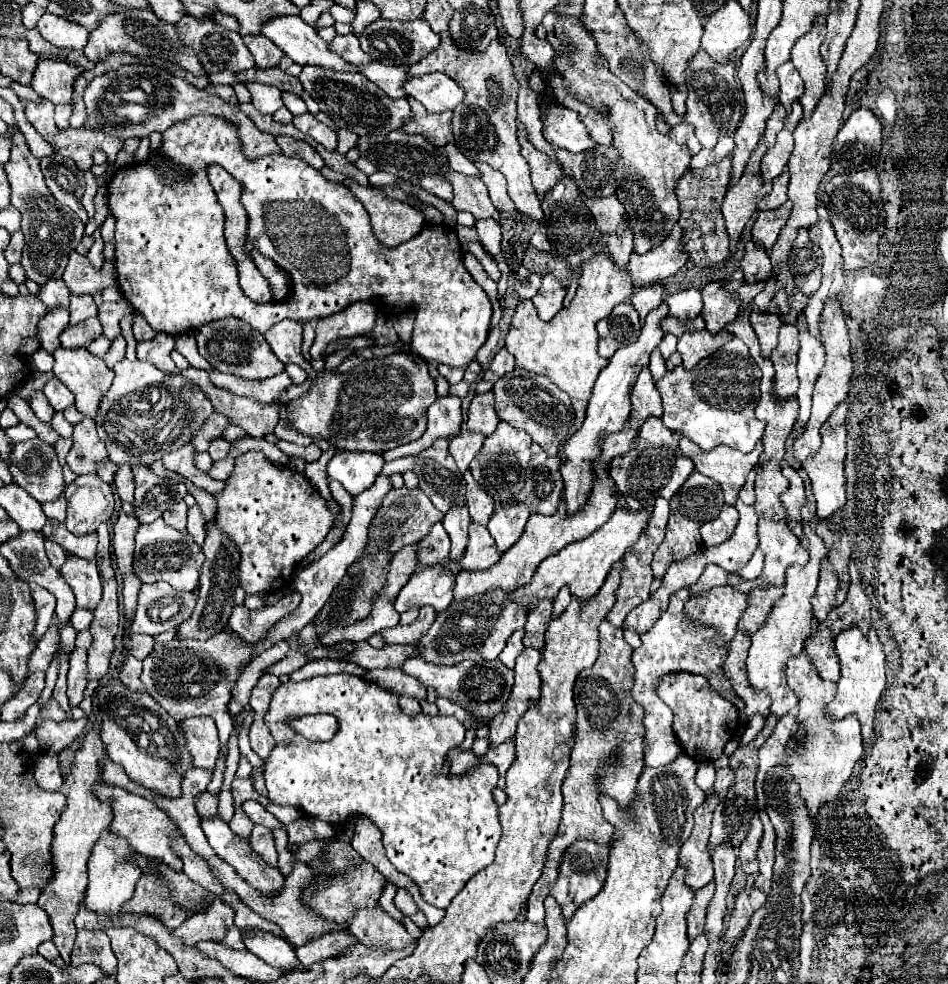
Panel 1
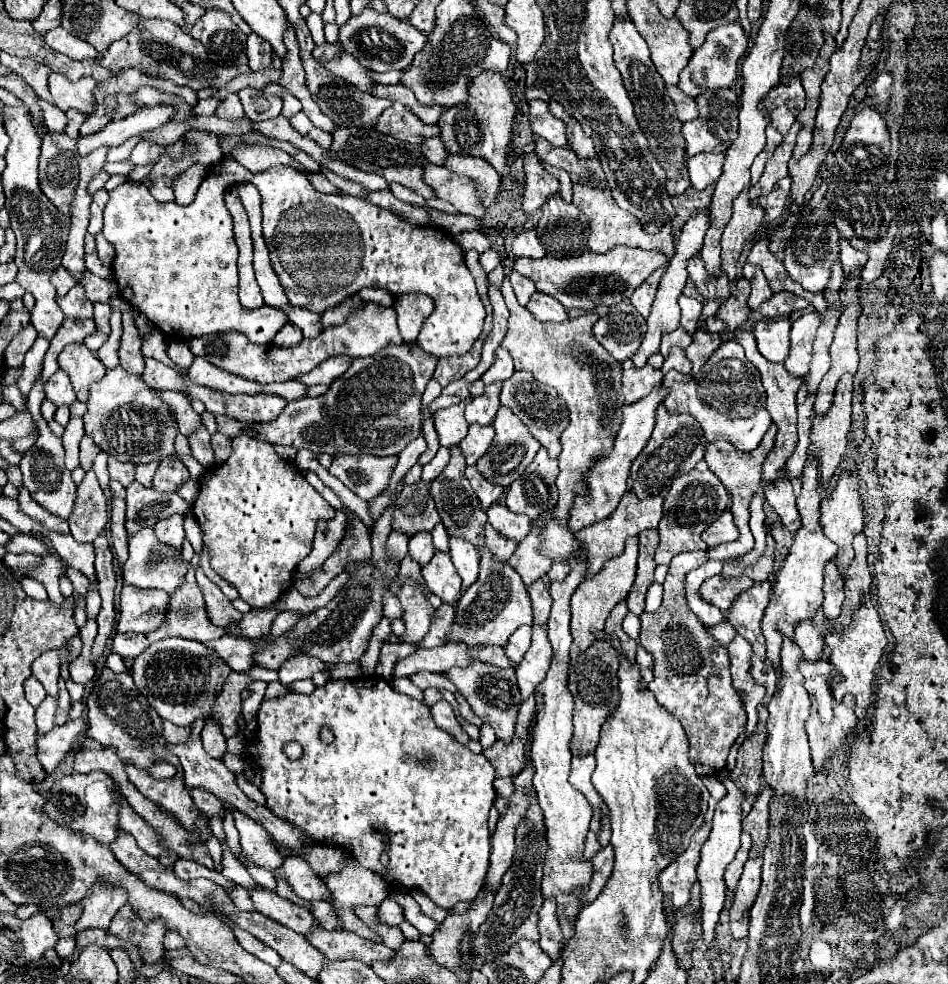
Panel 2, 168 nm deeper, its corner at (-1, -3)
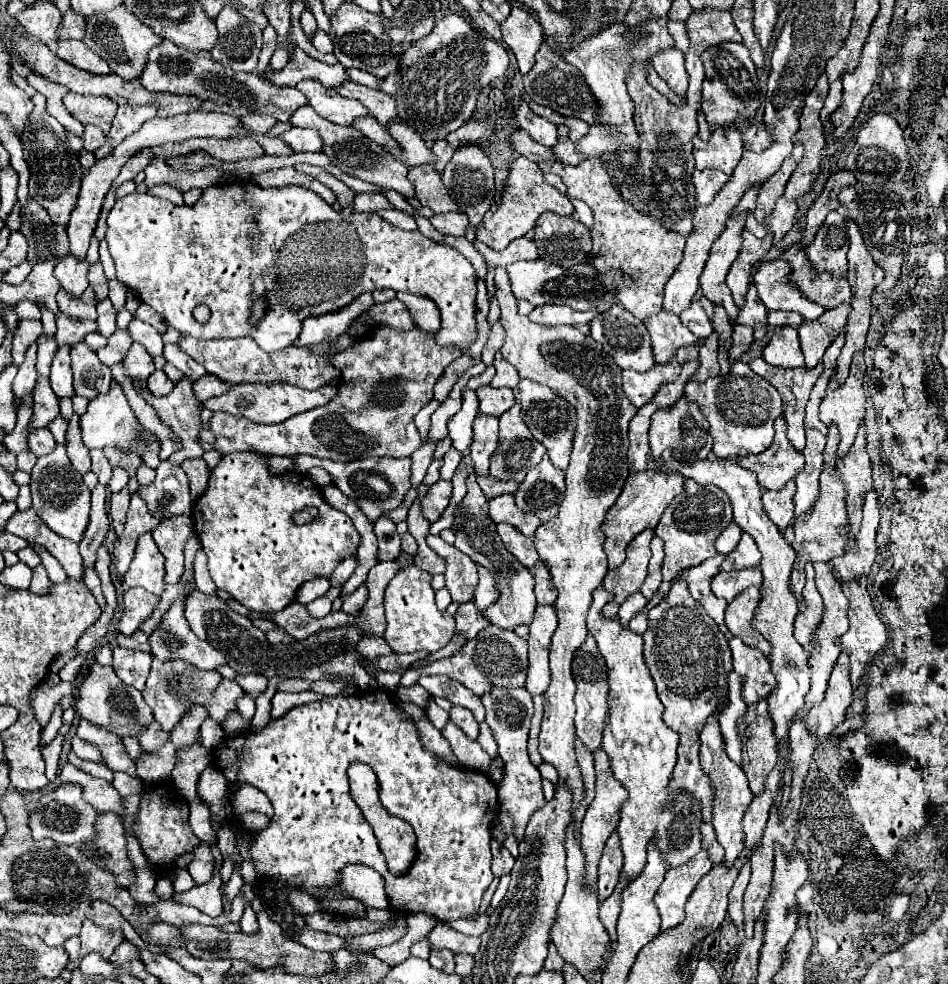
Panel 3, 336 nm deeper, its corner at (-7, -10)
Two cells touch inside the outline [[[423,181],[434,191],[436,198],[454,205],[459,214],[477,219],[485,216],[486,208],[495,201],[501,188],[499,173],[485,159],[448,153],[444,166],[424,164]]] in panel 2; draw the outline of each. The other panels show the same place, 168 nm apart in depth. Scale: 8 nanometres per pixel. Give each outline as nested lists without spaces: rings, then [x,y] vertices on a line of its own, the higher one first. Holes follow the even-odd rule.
[[[448,153],[444,166],[449,171],[472,180],[475,191],[481,199],[481,204],[485,208],[495,201],[501,188],[500,176],[485,159],[471,155]]]
[[[424,164],[423,181],[434,191],[436,198],[454,205],[459,214],[477,219],[485,216],[486,208],[481,204],[474,183],[445,166]]]

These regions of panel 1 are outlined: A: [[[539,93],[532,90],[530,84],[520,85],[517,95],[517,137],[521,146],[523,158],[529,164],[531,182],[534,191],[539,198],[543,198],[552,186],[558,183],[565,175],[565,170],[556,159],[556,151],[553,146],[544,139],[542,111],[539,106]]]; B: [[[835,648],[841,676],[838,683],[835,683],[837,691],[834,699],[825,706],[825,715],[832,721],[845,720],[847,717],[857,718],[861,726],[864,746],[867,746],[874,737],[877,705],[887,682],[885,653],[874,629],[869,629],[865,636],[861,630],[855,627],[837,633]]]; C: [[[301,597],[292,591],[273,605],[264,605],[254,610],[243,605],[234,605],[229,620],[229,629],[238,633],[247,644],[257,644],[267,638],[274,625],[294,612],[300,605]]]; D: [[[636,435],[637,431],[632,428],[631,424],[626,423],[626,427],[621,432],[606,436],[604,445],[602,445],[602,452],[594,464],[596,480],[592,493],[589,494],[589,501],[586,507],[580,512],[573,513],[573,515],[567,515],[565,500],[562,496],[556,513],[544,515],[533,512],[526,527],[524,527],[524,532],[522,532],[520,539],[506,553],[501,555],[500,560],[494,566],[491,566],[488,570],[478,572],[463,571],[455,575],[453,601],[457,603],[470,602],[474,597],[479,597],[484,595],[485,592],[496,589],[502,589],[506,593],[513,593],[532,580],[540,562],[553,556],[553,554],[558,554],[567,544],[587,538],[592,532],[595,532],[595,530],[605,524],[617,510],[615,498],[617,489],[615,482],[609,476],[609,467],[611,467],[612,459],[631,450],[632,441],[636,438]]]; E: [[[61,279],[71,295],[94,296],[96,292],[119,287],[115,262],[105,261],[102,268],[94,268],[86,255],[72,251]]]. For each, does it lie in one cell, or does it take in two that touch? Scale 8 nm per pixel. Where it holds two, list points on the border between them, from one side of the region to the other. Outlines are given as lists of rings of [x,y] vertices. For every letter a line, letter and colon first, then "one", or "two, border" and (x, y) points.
A: two, border (517, 121), (519, 120), (527, 129), (528, 139), (538, 149), (557, 159)
B: one
C: one
D: one
E: one

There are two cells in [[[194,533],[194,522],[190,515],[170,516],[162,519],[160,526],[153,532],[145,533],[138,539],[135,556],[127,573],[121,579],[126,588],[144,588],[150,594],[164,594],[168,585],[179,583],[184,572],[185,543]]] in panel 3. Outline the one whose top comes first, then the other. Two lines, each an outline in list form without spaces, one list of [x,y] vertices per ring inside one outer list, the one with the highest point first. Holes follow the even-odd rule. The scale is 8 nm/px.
[[[177,515],[162,519],[160,526],[150,533],[158,550],[165,557],[166,583],[179,583],[184,572],[185,543],[195,534],[192,517]]]
[[[145,533],[138,539],[135,556],[121,579],[126,588],[144,588],[157,597],[166,591],[165,557],[158,550],[151,533]]]

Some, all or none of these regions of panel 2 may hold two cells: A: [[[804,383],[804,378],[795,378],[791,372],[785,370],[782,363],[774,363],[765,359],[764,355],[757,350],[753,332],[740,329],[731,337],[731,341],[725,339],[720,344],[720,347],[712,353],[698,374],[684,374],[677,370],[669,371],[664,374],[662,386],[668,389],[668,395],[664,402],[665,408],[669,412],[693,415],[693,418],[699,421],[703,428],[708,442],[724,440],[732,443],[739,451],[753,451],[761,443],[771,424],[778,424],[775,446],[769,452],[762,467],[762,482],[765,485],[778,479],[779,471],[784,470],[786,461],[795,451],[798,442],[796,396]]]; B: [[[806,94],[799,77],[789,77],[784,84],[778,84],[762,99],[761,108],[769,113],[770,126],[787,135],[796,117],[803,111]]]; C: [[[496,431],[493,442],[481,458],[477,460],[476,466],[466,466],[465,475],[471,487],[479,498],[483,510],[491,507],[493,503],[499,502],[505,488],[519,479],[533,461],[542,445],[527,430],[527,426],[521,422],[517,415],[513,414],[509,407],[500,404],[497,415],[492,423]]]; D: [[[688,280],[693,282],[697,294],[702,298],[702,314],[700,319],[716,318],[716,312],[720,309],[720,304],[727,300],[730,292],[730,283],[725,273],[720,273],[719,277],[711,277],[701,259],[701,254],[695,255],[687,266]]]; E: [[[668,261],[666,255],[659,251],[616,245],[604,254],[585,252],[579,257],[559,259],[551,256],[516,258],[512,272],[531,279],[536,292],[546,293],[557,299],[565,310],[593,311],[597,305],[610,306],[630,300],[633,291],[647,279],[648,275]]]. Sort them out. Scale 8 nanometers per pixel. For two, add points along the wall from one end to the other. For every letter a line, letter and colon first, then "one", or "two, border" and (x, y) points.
A: two, border (734, 335), (744, 356), (758, 371), (766, 395), (765, 408), (772, 422)
B: one
C: two, border (476, 465), (477, 470), (488, 481), (501, 485), (504, 488)
D: one
E: one

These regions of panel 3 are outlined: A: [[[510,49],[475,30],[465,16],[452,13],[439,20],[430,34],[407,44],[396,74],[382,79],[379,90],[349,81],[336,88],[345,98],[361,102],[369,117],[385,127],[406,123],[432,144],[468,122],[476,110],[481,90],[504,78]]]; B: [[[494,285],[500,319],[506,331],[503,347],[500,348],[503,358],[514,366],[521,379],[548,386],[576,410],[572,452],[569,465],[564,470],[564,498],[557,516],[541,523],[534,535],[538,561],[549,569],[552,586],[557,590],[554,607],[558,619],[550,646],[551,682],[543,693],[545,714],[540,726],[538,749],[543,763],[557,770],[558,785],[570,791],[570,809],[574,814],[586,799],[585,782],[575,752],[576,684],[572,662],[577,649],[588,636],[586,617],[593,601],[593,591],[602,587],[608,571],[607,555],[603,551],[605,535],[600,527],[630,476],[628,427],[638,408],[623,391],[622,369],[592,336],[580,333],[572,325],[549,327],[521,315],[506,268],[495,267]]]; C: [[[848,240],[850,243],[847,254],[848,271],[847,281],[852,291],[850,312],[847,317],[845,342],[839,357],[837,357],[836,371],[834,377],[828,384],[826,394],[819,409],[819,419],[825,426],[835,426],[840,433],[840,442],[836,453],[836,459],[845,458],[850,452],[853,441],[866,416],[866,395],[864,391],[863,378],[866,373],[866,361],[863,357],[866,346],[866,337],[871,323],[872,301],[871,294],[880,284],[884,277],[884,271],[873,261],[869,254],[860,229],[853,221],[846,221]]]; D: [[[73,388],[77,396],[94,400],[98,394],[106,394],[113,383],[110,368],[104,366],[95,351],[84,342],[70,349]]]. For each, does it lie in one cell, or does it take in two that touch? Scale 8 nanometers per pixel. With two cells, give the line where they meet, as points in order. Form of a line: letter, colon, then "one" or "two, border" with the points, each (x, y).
A: two, border (379, 89), (391, 94), (396, 99), (399, 116), (404, 122)
B: one
C: two, border (862, 354), (857, 353), (852, 358), (847, 377), (843, 381), (839, 384), (834, 377)
D: one

